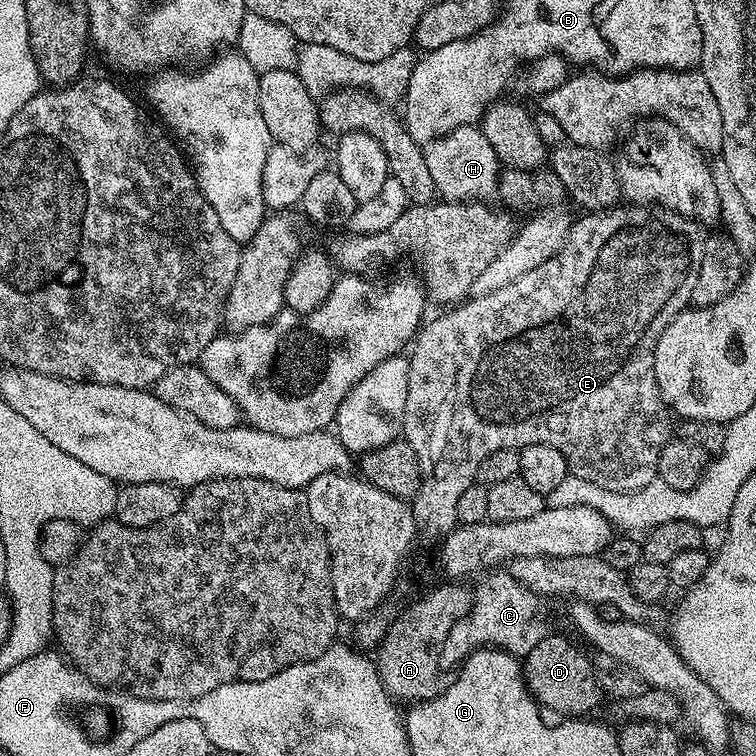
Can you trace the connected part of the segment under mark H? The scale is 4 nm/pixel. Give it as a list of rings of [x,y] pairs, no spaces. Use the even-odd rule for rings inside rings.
[[[476,124],[458,126],[458,130],[423,145],[423,150],[437,193],[445,201],[488,202],[499,193],[502,165],[494,146],[486,142],[486,134]]]

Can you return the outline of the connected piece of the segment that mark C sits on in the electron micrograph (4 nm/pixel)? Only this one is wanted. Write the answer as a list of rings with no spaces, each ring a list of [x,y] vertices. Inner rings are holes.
[[[492,570],[472,592],[472,608],[468,611],[466,627],[473,645],[501,648],[517,658],[523,658],[550,634],[545,601],[531,592],[506,570]]]

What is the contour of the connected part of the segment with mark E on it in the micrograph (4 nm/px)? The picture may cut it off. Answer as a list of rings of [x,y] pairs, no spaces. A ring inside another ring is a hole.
[[[624,202],[614,208],[605,208],[603,212],[588,212],[581,220],[580,217],[573,219],[566,242],[560,247],[558,254],[554,254],[554,258],[546,258],[542,266],[534,266],[530,274],[514,278],[510,286],[502,286],[502,290],[494,290],[494,294],[472,296],[459,306],[449,307],[445,316],[436,316],[432,321],[429,319],[421,327],[410,348],[412,356],[408,360],[402,433],[403,439],[414,446],[414,454],[418,454],[420,485],[410,501],[410,507],[421,537],[443,538],[457,527],[458,497],[475,481],[482,458],[486,458],[486,454],[494,454],[494,450],[519,450],[531,444],[554,446],[554,450],[561,452],[562,458],[566,458],[566,466],[571,475],[583,478],[586,482],[594,482],[594,486],[602,486],[602,490],[633,492],[642,490],[642,486],[650,486],[650,482],[657,479],[658,458],[662,454],[662,446],[673,439],[674,420],[658,390],[654,354],[658,338],[666,330],[668,323],[689,307],[694,282],[698,282],[698,266],[702,266],[705,239],[705,229],[698,221],[654,204]]]

